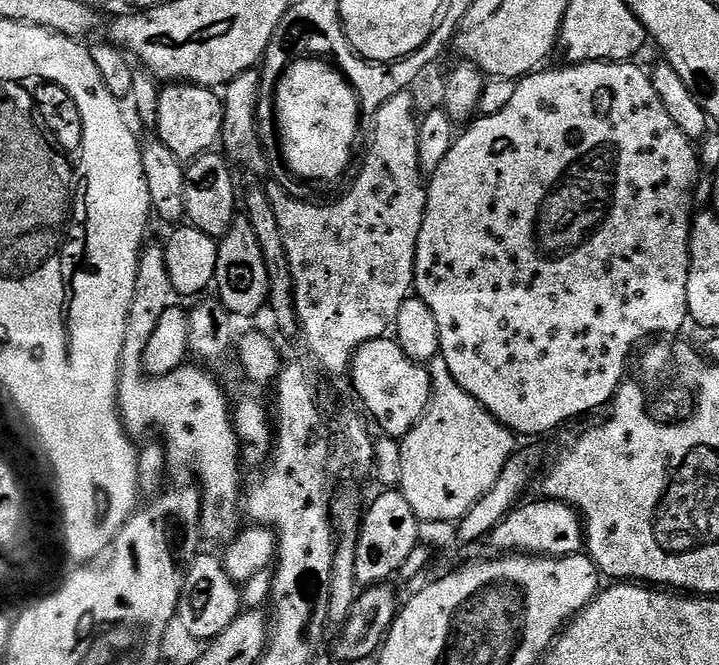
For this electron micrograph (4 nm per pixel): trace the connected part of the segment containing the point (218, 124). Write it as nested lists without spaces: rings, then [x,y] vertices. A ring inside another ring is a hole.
[[[169,83],[161,87],[158,114],[154,125],[155,135],[181,162],[196,160],[203,152],[211,152],[217,147],[224,131],[224,102],[213,89],[197,84]]]

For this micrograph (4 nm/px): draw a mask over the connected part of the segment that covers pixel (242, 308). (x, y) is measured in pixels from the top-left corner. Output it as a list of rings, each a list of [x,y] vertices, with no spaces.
[[[247,218],[233,220],[230,230],[219,241],[219,246],[215,295],[220,305],[233,317],[252,316],[268,303],[268,271],[258,246],[258,238],[254,238],[254,226],[250,226]]]

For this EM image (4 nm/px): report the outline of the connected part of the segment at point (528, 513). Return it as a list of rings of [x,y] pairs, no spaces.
[[[529,499],[521,503],[513,508],[510,515],[502,518],[498,526],[494,526],[494,530],[486,538],[486,544],[493,548],[491,550],[493,553],[559,558],[577,555],[585,547],[584,526],[580,513],[561,500],[539,499],[532,501]]]

